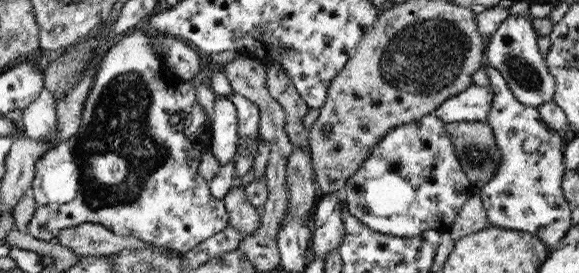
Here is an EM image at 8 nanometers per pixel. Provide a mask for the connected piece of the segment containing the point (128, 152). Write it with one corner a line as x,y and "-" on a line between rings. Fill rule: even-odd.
133,30
133,32
127,33
109,45
97,67
95,80
90,88
90,95
84,103
78,132
76,135
72,135
70,139
66,139
66,141
48,149
45,155
35,164
35,179
31,188
36,201
36,210
28,225
27,233
37,240
49,242
56,238
61,230
77,227
84,223
100,223
115,235
131,236
140,241
154,244
160,249
171,249
184,255
190,253
200,243
208,241
212,235
218,235
222,232
222,229
226,229
229,217
224,201
216,199
210,194
209,183
199,173
202,155
211,151
211,131
208,127
206,109
198,103
194,89
195,87
192,84
188,81
182,81
175,72
163,65
151,46
151,39
142,33
142,30

